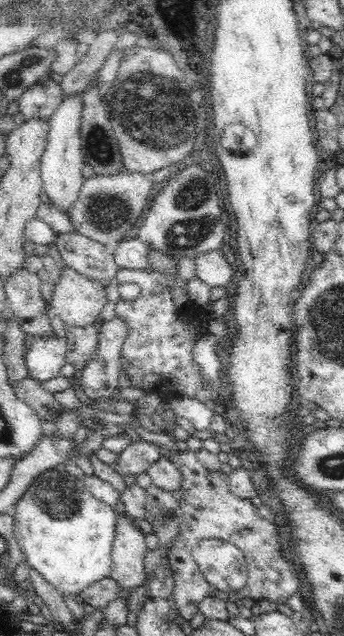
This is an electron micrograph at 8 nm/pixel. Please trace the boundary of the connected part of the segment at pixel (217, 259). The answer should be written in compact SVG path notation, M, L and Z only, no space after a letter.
M220 249L198 255L196 259L196 277L207 285L214 287L226 286L229 288L234 281L233 268L228 258Z

